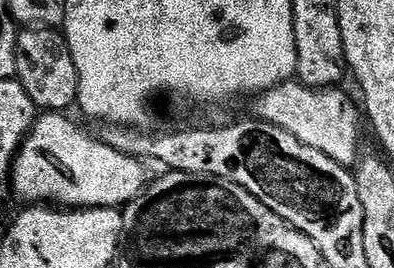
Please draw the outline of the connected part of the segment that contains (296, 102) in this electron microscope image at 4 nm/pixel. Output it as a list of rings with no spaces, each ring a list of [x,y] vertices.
[[[295,78],[286,80],[283,84],[274,86],[255,97],[256,112],[254,112],[254,116],[257,120],[265,120],[267,124],[273,124],[286,130],[286,134],[294,134],[294,138],[298,138],[298,142],[306,142],[306,146],[314,146],[314,150],[322,150],[322,154],[326,154],[326,158],[334,158],[334,162],[338,162],[343,168],[351,169],[362,155],[362,149],[360,149],[362,112],[357,105],[356,109],[354,105],[348,104],[347,98],[344,97],[344,90],[340,86],[307,88]]]

